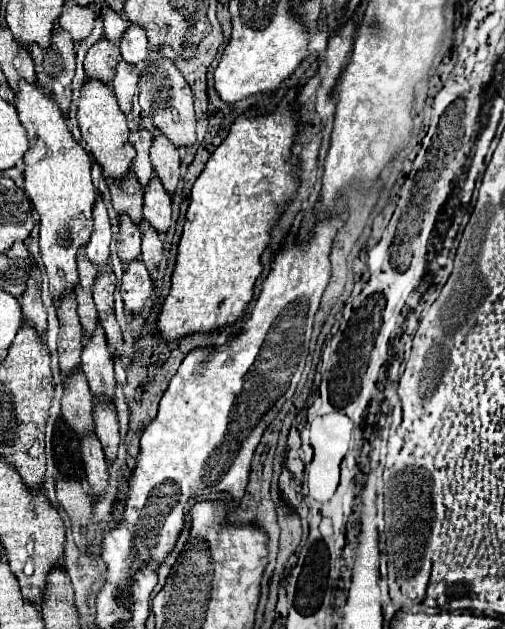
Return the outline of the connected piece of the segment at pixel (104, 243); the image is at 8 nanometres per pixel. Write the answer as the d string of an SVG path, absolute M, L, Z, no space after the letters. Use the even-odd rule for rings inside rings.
M97 194L95 206L93 206L93 236L91 236L89 244L85 246L85 252L99 272L107 268L109 242L111 242L109 214L107 214L107 206L105 206L103 198Z

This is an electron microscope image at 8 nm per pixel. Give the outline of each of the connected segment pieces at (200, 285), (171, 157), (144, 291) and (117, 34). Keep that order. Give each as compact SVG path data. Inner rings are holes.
M289 90L277 110L269 116L253 116L251 112L239 116L193 184L181 242L177 246L177 262L171 274L171 292L157 316L157 338L161 342L173 342L195 332L217 332L243 318L247 304L253 298L253 286L263 272L259 258L269 242L269 230L277 222L279 210L285 208L299 186L299 164L291 154L293 136L297 132L295 106L291 106L295 96L297 90Z
M155 132L153 146L151 146L151 162L153 162L157 176L161 178L163 186L165 186L165 190L169 194L173 194L177 188L177 182L179 182L181 158L179 158L177 146L173 146L169 142L169 138L161 132Z
M135 260L133 264L127 264L121 278L121 296L127 310L137 314L151 292L153 292L153 282L143 260Z
M107 8L103 14L103 24L105 24L105 38L111 42L117 42L121 38L121 34L127 30L129 20L125 20L123 14Z

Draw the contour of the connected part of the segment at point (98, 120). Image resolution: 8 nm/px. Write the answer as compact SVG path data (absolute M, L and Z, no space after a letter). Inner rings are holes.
M97 78L85 80L83 86L81 86L81 98L79 98L79 106L77 106L77 120L79 120L83 140L87 142L85 146L89 148L93 158L103 166L105 176L107 178L117 178L117 180L123 178L127 174L127 170L131 168L131 160L135 156L133 154L135 150L129 144L127 118L121 112L111 86L103 84Z

